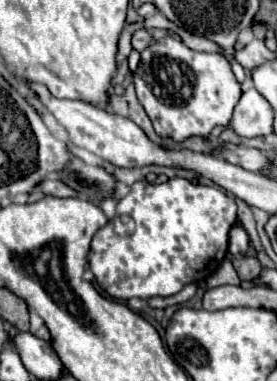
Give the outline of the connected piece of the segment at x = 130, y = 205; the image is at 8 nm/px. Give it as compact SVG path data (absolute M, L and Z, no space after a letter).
M168 178L162 184L136 182L130 194L118 202L116 214L130 216L136 222L136 230L130 236L118 236L114 228L110 228L110 222L100 228L90 246L90 270L94 272L100 288L112 298L148 300L152 296L172 296L186 284L202 282L218 270L228 252L228 232L236 222L236 202L220 188L192 184L186 178Z

